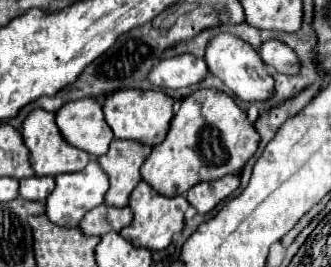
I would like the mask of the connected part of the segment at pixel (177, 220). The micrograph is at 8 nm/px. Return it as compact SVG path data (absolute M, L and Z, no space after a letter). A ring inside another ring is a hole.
M141 181L131 197L129 197L129 207L133 211L133 223L121 231L121 237L133 243L135 247L145 247L149 251L163 251L171 245L173 237L181 233L183 229L183 213L189 207L185 197L163 197L155 193L145 181Z

